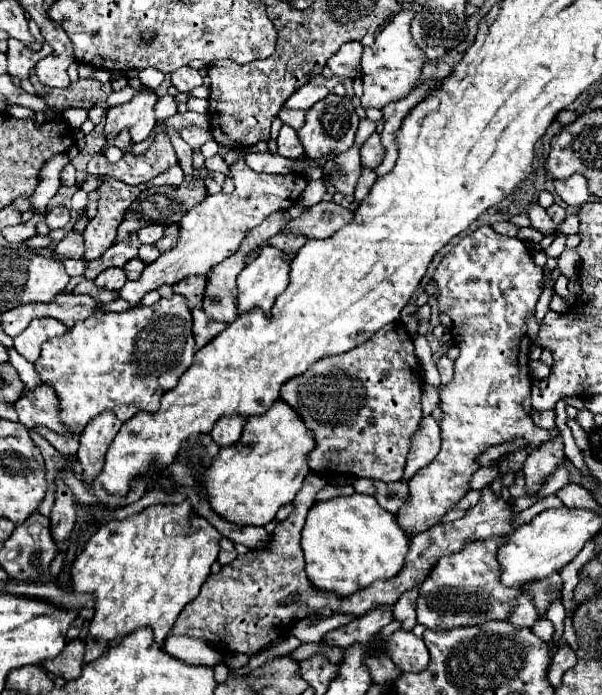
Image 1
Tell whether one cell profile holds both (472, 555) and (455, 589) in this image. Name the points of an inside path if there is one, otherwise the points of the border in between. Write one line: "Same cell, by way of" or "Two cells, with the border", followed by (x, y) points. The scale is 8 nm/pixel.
Same cell, by way of (459, 578), (458, 590)

